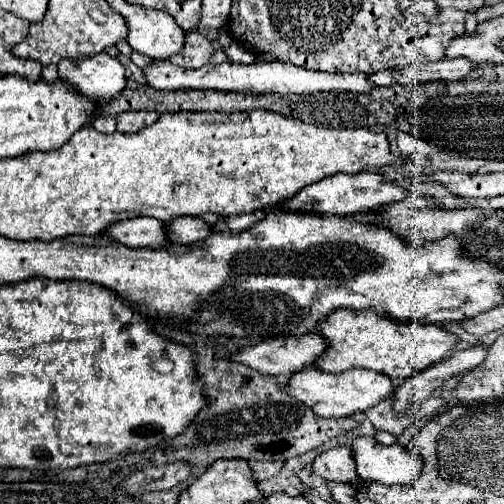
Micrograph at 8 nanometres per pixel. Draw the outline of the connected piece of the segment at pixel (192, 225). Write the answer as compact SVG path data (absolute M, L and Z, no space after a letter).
M179 216L165 224L165 236L171 244L195 244L199 240L205 240L209 234L209 224L193 216Z

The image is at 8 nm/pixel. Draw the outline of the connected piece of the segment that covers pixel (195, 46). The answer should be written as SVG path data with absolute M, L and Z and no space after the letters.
M193 28L191 32L185 32L185 46L181 52L177 52L175 56L171 56L169 60L177 66L185 66L185 68L201 68L205 64L209 64L211 56L213 56L213 42L207 36L207 30L203 28Z

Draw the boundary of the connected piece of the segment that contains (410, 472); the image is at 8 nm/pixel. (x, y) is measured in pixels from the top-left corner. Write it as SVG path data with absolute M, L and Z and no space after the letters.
M357 436L351 442L351 450L361 480L405 486L411 484L421 470L421 464L399 444L383 446L375 442L375 438Z

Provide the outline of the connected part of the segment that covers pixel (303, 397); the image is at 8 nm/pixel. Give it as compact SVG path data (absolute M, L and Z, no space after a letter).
M307 366L291 374L289 380L281 388L283 392L303 402L307 408L311 408L317 416L323 416L323 418L343 418L355 412L365 412L395 390L393 382L387 376L367 370L367 368L349 368L339 374L327 374L327 372L317 370L315 366Z

